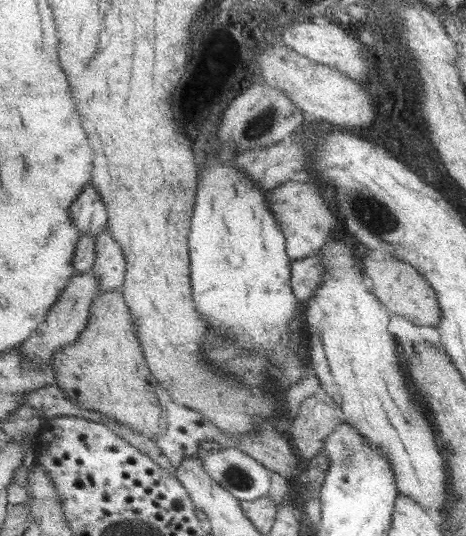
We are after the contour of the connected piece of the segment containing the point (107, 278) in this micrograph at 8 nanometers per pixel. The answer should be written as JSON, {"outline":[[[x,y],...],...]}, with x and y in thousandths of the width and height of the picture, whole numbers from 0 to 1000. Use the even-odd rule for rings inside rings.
{"outline":[[[230,420],[204,444],[206,489],[195,498],[212,526],[208,549],[260,537],[268,524],[270,483]]]}

